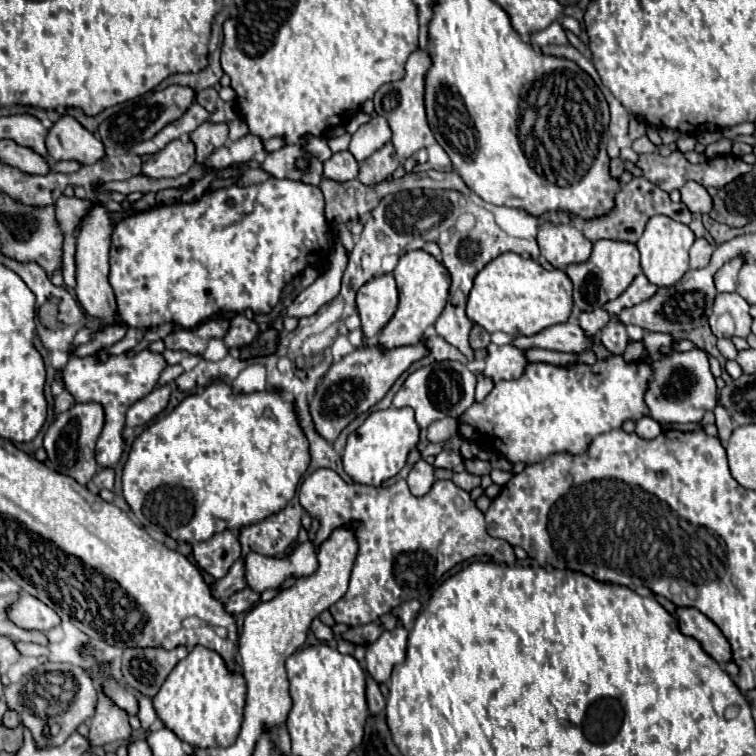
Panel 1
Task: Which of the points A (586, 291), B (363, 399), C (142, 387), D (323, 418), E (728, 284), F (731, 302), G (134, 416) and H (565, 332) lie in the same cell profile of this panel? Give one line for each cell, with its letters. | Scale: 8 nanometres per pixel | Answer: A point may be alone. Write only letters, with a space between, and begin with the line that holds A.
A
B D
C
E
F
G
H

